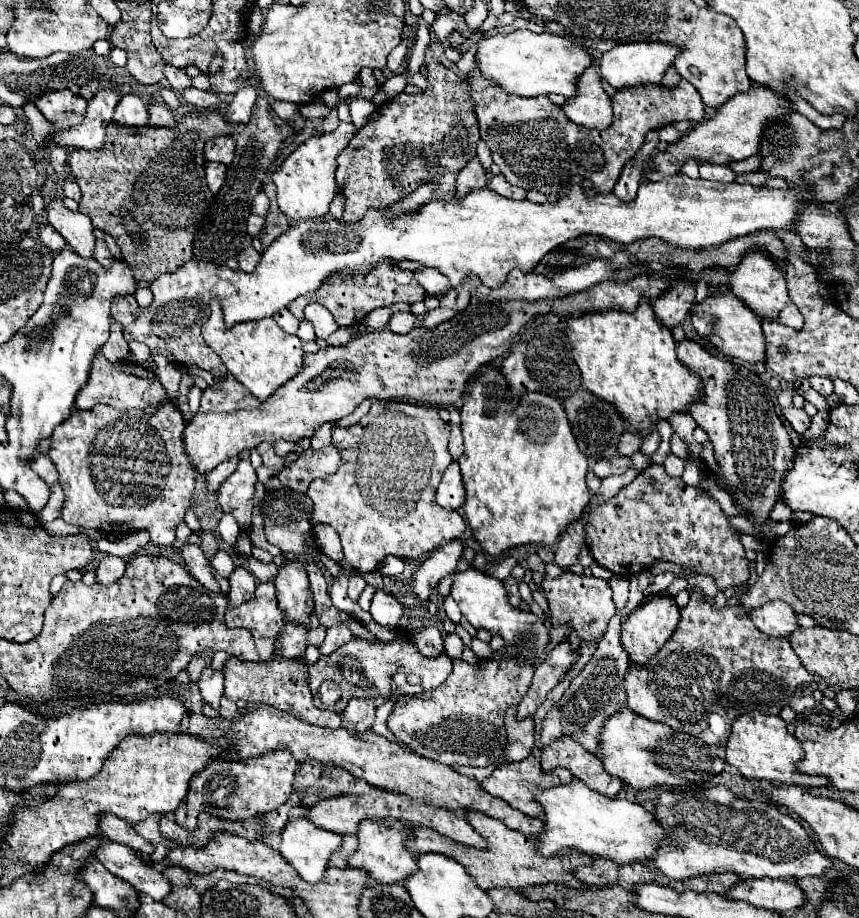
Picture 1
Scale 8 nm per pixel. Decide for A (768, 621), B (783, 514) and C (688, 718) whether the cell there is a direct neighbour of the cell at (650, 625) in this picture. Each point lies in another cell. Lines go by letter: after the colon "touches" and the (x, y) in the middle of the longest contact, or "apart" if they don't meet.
A: apart
B: apart
C: touches (663, 644)

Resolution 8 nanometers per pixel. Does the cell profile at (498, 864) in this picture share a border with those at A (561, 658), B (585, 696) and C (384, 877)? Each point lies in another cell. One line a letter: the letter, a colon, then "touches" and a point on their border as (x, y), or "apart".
A: apart
B: apart
C: touches (408, 841)

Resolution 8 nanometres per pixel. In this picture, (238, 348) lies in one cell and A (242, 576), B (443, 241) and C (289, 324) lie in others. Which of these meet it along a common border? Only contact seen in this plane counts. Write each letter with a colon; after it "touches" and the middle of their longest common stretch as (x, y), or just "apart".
A: apart
B: touches (225, 327)
C: touches (281, 327)

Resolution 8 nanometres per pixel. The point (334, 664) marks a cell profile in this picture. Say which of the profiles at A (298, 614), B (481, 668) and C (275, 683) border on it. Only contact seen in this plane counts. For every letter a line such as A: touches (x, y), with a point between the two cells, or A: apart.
A: apart
B: touches (444, 681)
C: touches (312, 695)

